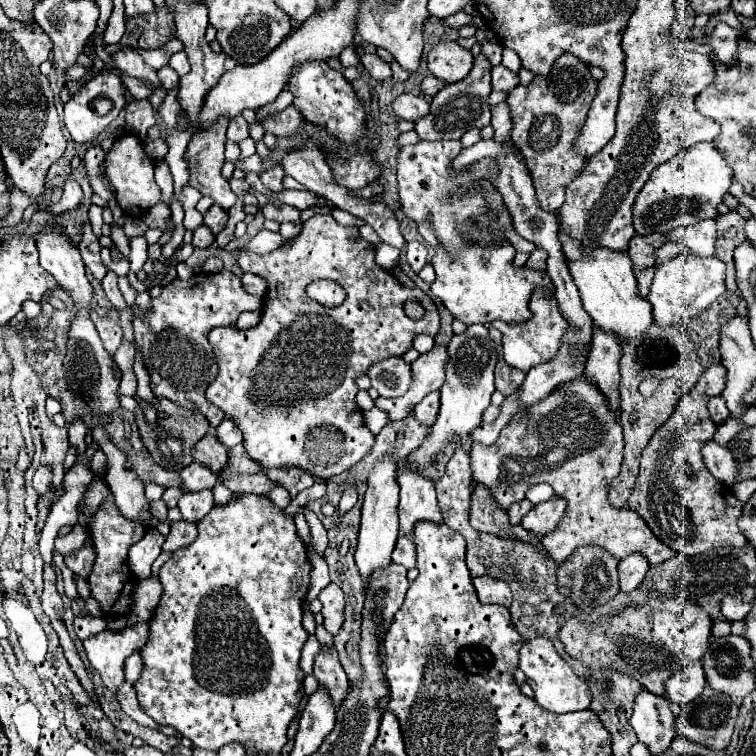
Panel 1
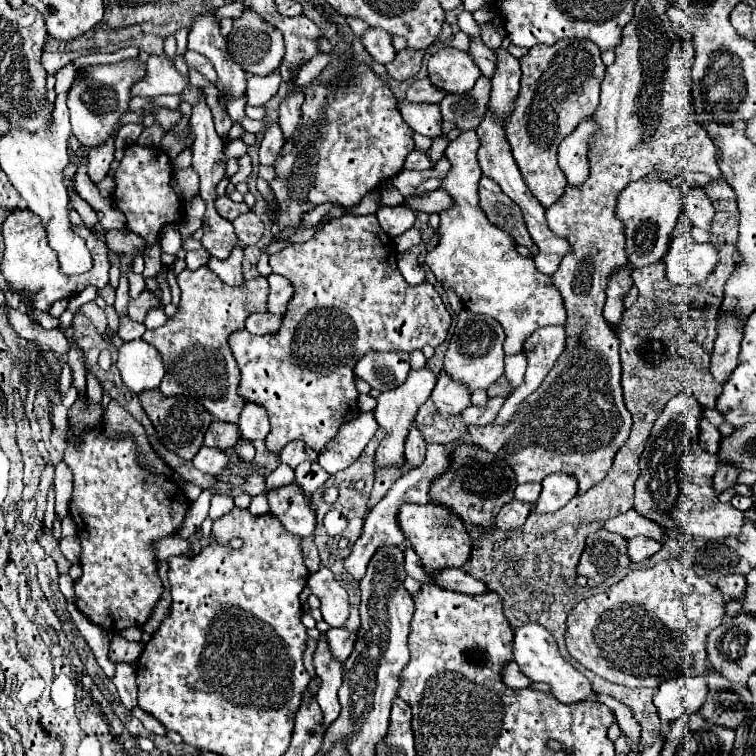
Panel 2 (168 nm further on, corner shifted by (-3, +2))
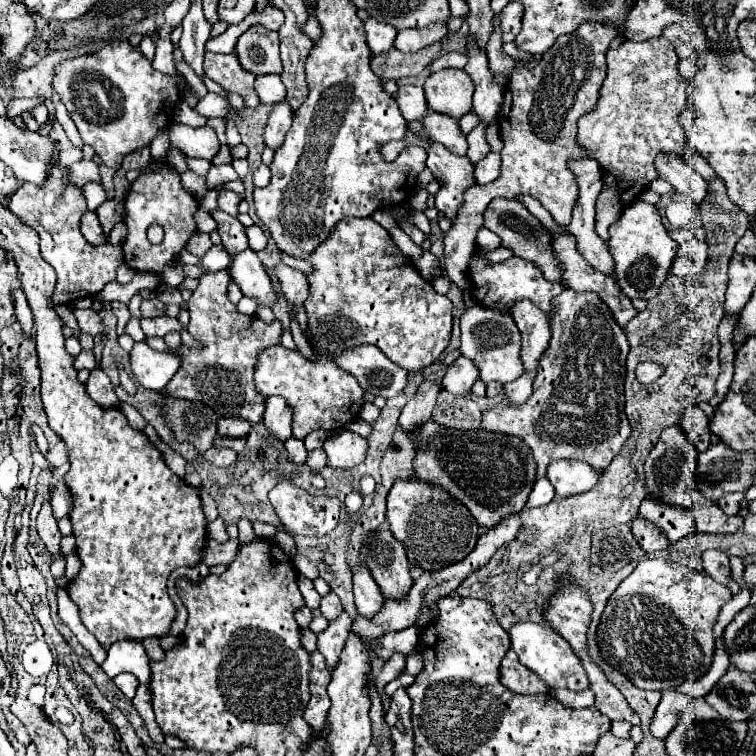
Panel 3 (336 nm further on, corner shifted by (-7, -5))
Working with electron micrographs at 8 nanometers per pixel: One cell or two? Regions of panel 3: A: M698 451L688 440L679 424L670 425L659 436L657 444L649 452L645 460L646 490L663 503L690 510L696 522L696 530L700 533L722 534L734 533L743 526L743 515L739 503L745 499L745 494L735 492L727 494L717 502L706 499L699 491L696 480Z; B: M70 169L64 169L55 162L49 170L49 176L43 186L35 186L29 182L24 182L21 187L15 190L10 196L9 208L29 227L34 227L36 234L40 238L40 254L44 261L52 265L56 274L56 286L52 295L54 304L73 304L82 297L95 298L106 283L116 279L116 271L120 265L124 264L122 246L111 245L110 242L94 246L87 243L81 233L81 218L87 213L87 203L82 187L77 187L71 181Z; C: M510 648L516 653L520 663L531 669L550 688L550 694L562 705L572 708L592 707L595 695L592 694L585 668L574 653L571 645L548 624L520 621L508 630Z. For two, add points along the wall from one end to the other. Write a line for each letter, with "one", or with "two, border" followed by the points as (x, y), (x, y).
A: two, border (716, 502), (727, 514), (741, 515)
B: one
C: two, border (589, 688), (587, 687), (582, 690), (571, 690), (564, 687), (550, 689)

